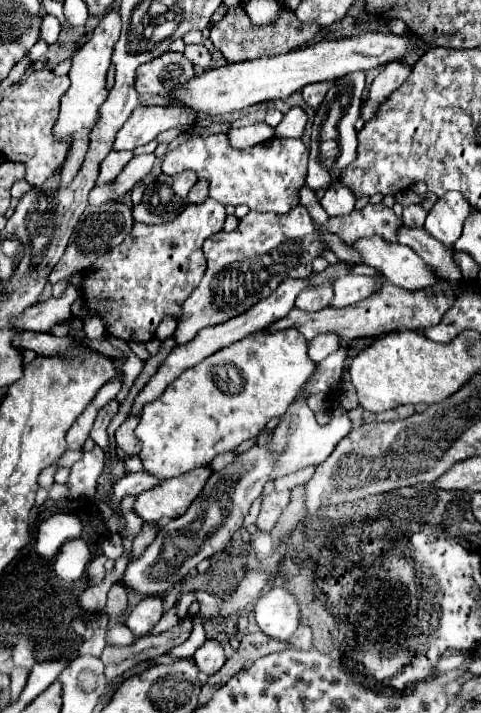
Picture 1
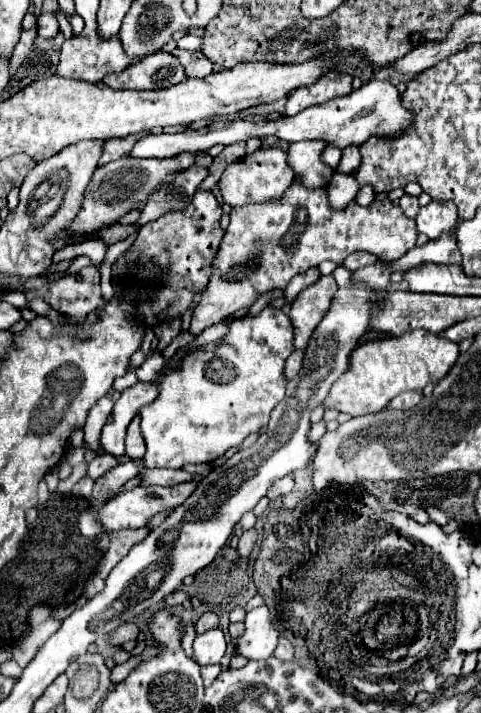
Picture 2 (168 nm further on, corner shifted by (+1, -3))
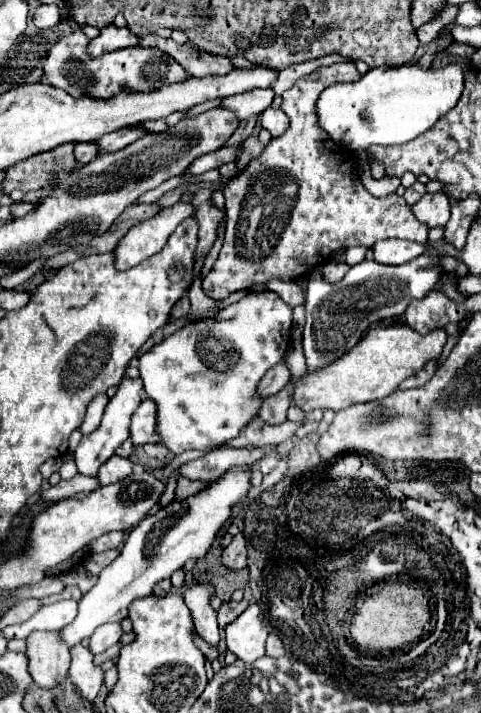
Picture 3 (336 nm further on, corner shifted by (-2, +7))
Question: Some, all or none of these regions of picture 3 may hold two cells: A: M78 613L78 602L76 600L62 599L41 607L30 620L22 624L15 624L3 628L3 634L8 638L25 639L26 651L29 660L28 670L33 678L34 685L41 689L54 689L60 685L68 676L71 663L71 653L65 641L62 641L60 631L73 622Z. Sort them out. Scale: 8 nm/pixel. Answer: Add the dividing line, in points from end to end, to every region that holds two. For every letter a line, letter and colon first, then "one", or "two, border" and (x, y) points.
A: two, border (59, 631), (35, 629), (23, 638)

